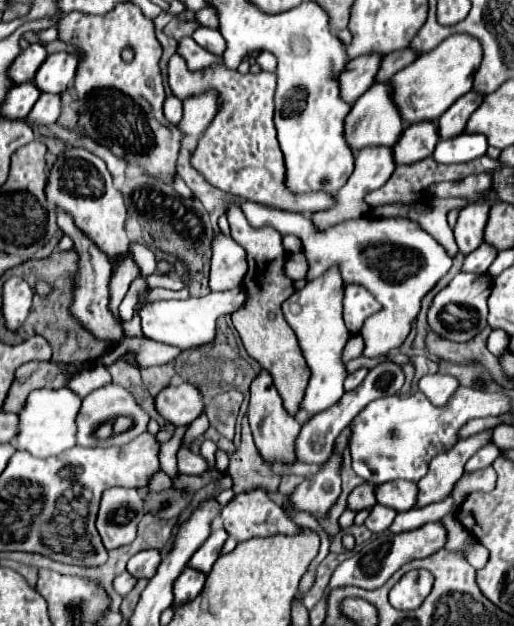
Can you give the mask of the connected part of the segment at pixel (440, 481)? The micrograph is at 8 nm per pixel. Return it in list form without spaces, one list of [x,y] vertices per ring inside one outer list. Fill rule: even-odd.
[[[484,431],[478,435],[472,435],[468,439],[460,439],[456,443],[456,447],[452,447],[452,451],[448,453],[440,453],[432,459],[428,473],[418,481],[418,507],[436,503],[440,499],[444,499],[454,483],[460,479],[460,475],[464,473],[464,465],[466,461],[486,443],[492,441],[492,431]]]

